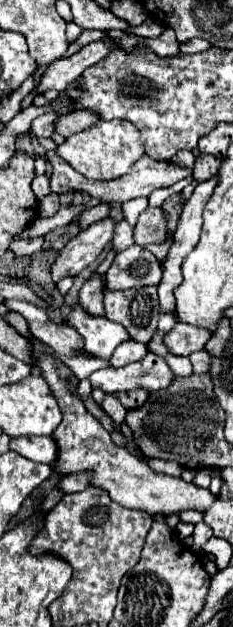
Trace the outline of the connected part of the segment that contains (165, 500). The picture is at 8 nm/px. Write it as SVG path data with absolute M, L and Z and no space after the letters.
M32 340L32 346L38 354L36 366L40 366L42 376L48 382L48 386L62 410L62 422L56 428L56 432L52 434L52 438L58 442L58 448L60 448L60 456L56 456L56 464L52 464L52 468L58 474L68 476L74 472L90 472L90 486L106 490L108 496L112 500L116 500L120 506L132 508L132 510L144 510L150 516L156 516L158 512L162 512L162 514L182 512L188 508L198 508L204 512L210 508L212 502L216 502L216 496L208 488L198 488L194 484L184 482L182 478L158 474L144 460L132 456L126 448L116 446L112 442L110 434L102 428L102 424L98 424L98 420L92 418L92 414L88 414L82 400L70 392L70 386L66 382L68 376L72 374L70 368L66 368L56 358L44 354L42 348L46 348L46 346L42 342Z

